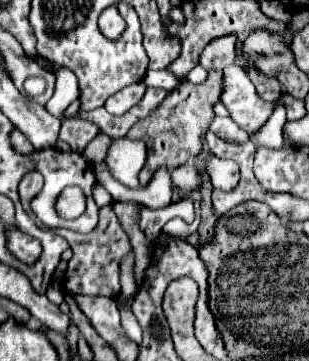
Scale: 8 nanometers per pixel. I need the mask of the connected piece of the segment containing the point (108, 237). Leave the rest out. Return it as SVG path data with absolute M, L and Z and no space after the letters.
M112 204L100 208L100 222L94 232L81 234L60 228L57 234L68 240L70 248L74 250L74 256L68 261L68 268L64 274L64 288L76 294L116 298L120 294L120 262L132 250L132 246L112 210Z

